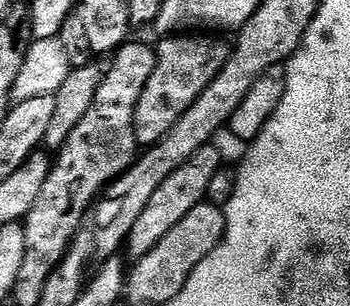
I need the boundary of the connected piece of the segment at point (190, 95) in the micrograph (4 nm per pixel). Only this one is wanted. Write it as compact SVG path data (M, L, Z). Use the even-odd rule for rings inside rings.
M170 35L157 42L156 71L152 71L152 79L144 87L140 95L140 103L134 112L134 134L139 146L149 147L156 144L200 99L204 87L220 75L224 63L228 63L231 46L225 45L218 35Z

